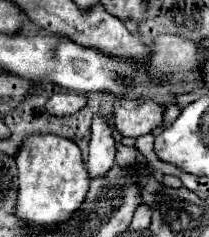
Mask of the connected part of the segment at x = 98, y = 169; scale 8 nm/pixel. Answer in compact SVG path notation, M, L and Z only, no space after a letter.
M95 116L89 140L89 158L87 158L89 178L105 176L105 172L109 172L113 164L115 164L115 140L111 126L103 118Z

